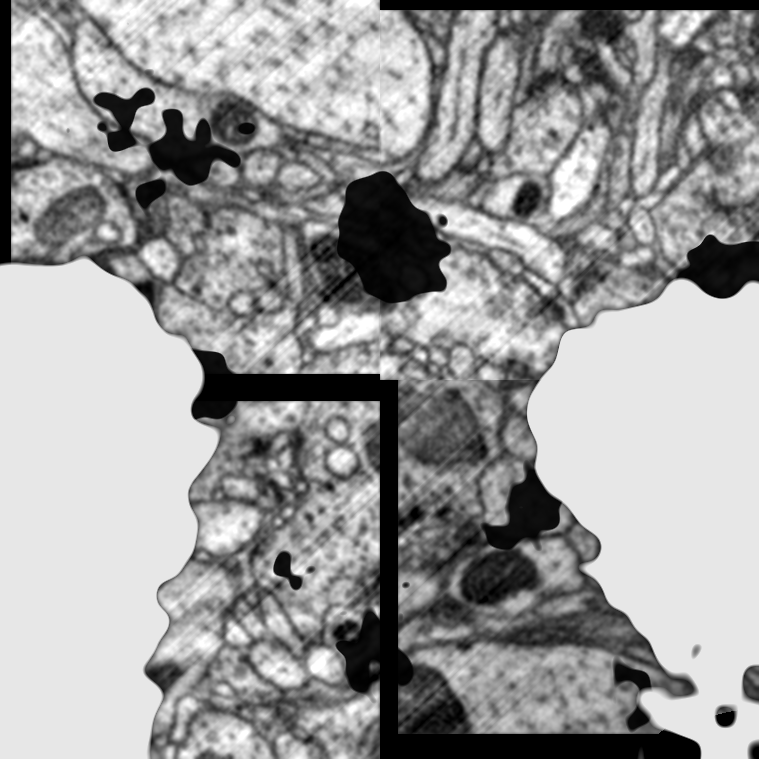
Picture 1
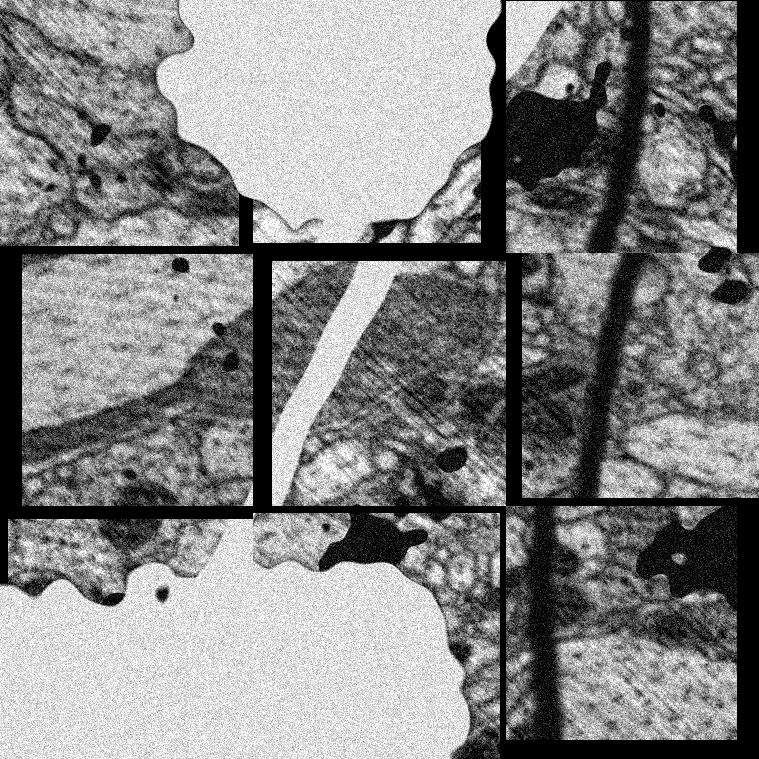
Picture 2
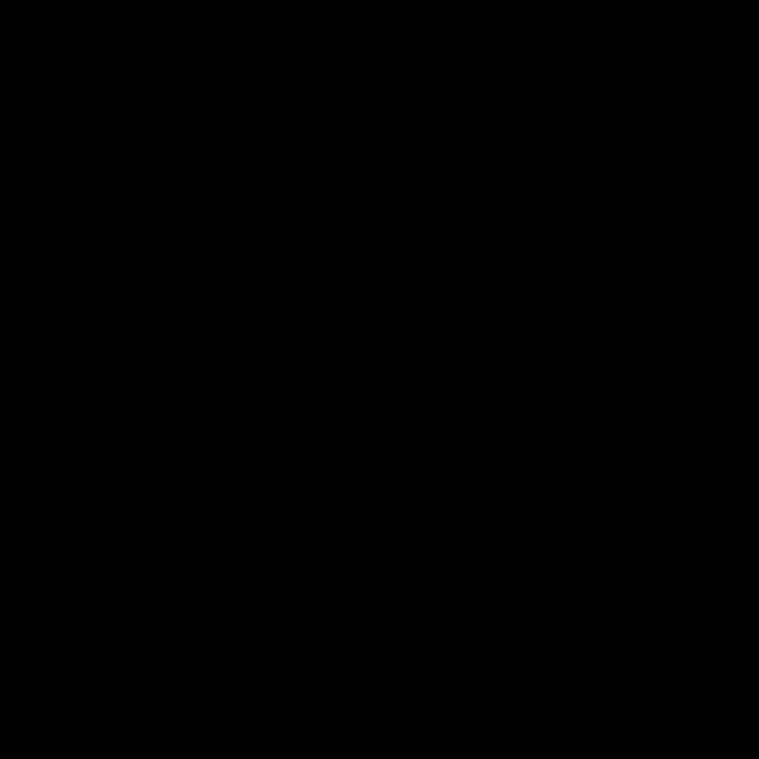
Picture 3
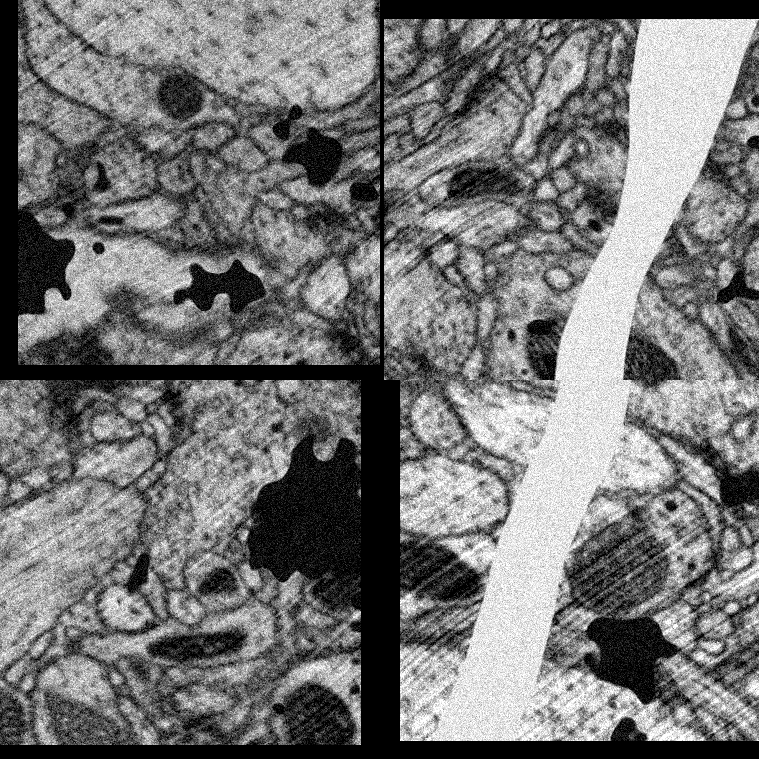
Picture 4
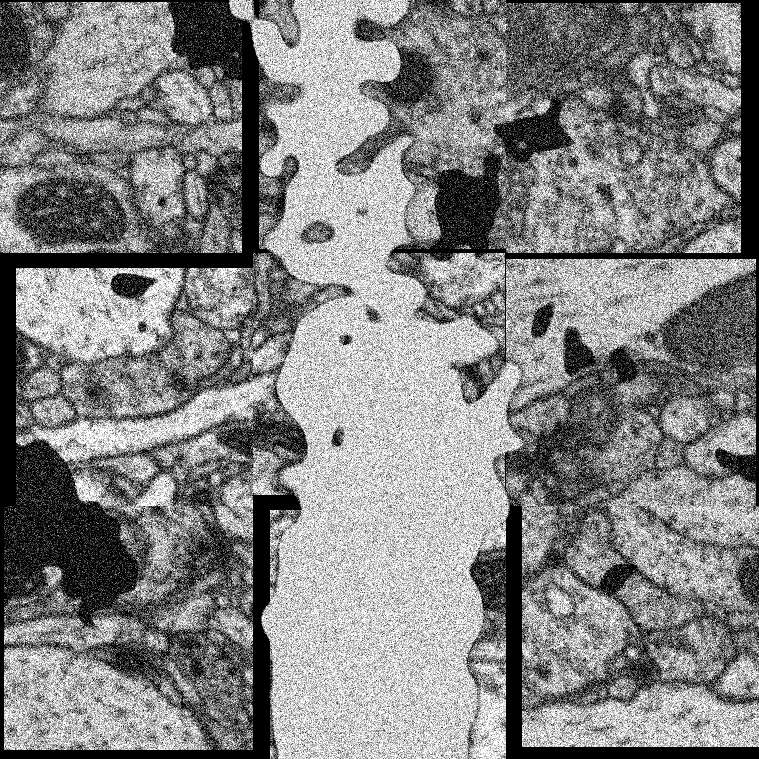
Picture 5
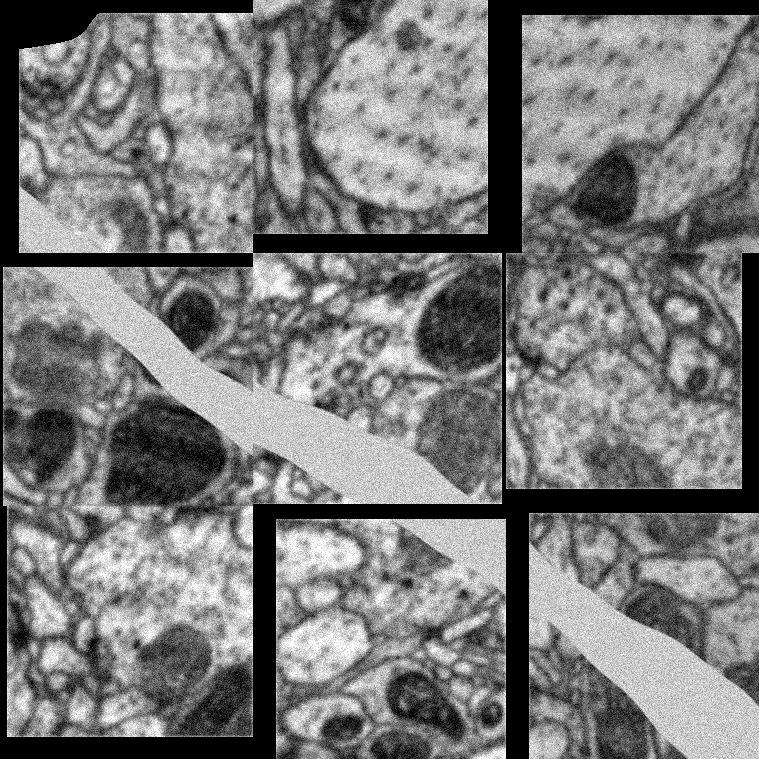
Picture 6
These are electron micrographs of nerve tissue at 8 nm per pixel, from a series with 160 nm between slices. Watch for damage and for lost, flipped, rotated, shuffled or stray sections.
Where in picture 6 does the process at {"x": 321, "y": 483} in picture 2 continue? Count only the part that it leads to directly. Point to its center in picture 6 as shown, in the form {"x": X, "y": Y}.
{"x": 698, "y": 581}

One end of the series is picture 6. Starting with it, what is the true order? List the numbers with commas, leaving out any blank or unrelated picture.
6, 1, 4, 5, 2

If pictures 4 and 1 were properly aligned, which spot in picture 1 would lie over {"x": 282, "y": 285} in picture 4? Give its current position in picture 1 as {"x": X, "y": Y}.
{"x": 342, "y": 302}

